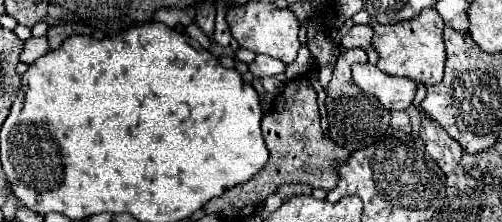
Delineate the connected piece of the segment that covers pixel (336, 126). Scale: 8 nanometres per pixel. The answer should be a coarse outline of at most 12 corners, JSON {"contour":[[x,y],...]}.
{"contour":[[344,50],[326,86],[328,134],[348,152],[392,132],[390,112],[352,80]]}

